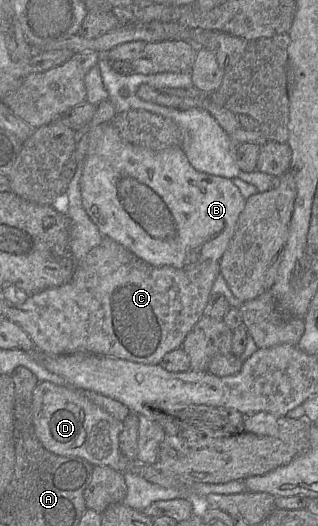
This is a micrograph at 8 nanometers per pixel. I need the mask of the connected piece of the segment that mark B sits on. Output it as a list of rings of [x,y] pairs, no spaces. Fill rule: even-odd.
[[[111,122],[90,128],[88,135],[89,146],[81,177],[82,204],[104,237],[113,239],[153,266],[183,269],[207,260],[221,260],[246,204],[231,179],[195,170],[181,147],[154,151],[133,145],[121,138]]]

